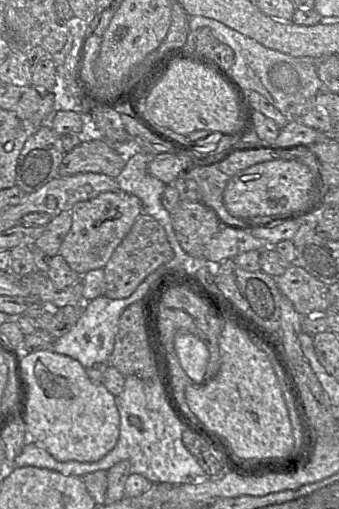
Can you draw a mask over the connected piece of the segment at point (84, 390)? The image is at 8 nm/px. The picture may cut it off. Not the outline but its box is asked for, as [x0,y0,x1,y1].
[21,350,120,462]

